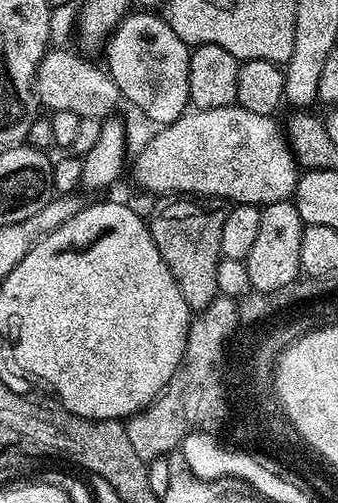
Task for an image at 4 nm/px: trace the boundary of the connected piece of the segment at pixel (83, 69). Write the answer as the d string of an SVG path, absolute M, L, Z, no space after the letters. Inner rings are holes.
M63 48L48 49L47 54L39 62L38 72L35 74L36 95L38 103L43 107L47 106L50 111L67 110L80 118L98 118L103 120L114 115L117 106L122 103L123 97L117 84L111 78L111 75L100 65L95 66L93 63L77 56L75 53Z

